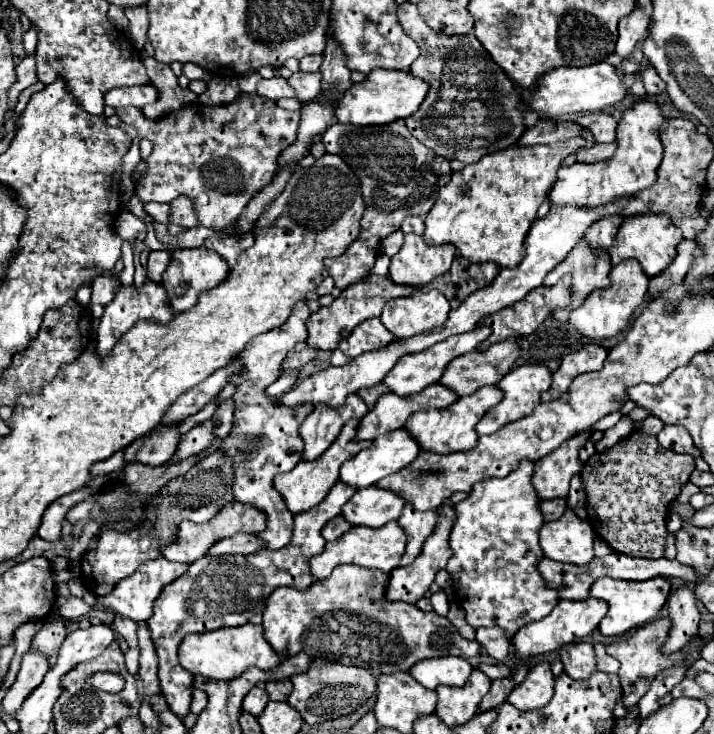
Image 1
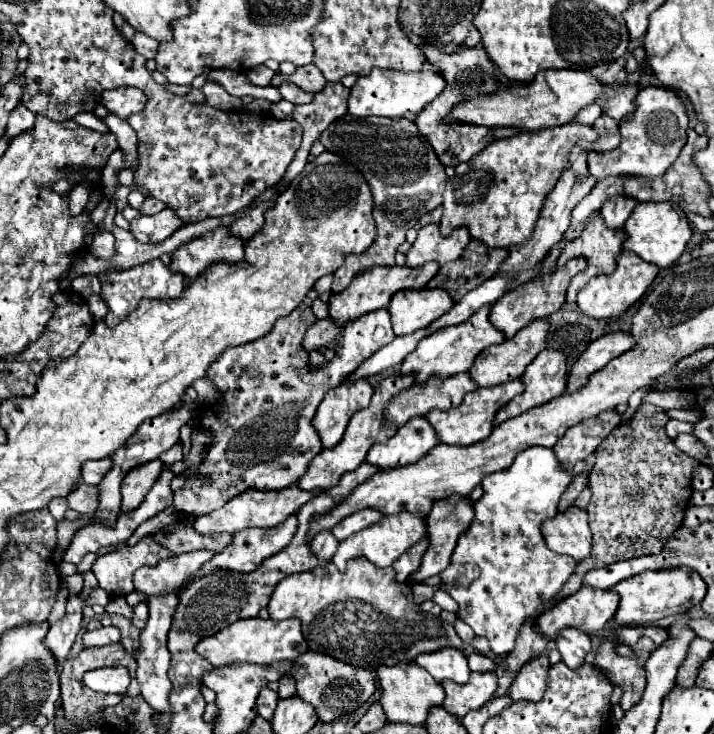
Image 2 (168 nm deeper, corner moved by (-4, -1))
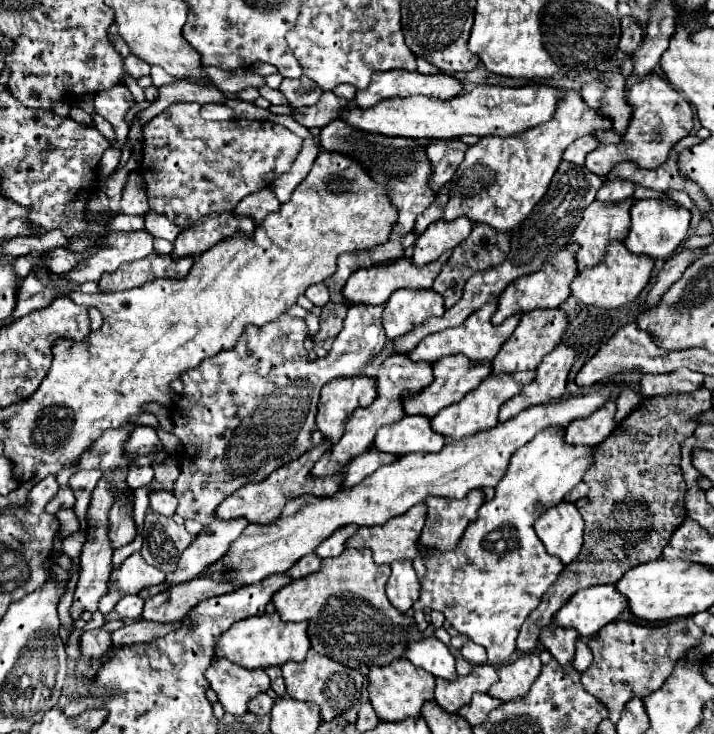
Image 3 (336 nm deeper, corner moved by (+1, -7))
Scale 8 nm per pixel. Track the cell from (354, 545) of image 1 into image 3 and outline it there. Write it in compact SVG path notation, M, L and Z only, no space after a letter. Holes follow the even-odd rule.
M425 503L413 505L403 517L393 517L391 521L387 521L385 525L377 525L377 527L361 527L349 541L347 541L347 549L371 549L373 559L377 565L389 565L397 559L415 559L419 555L417 549L417 541L425 523L425 515L427 515L427 507Z

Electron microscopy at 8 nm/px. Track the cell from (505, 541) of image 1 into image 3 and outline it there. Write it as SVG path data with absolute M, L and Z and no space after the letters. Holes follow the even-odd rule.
M555 427L537 433L531 443L517 449L505 477L495 487L495 497L481 505L477 519L469 523L469 529L463 533L455 551L435 551L425 559L427 575L421 581L421 597L413 607L441 611L455 631L467 633L471 641L487 649L491 665L503 665L515 651L515 639L521 623L539 605L545 591L557 581L565 567L557 557L545 551L543 543L535 535L533 523L541 513L559 505L563 497L581 481L583 473L591 465L591 455L593 447L571 447L563 443L563 429Z

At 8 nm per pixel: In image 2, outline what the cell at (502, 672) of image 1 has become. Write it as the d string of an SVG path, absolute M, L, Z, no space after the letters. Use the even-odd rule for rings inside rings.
M472 653L468 657L468 665L470 665L470 671L494 671L496 665L492 659L488 659L486 655L480 655L480 653Z

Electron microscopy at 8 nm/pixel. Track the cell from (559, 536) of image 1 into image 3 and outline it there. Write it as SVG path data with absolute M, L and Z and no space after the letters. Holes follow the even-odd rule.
M559 503L535 521L535 531L549 555L569 565L583 547L583 517L573 503Z

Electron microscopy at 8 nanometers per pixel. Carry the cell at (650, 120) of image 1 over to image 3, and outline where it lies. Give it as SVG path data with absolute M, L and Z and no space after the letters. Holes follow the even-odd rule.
M655 73L647 75L639 85L631 87L627 103L631 105L633 115L631 115L625 139L617 145L603 145L603 147L599 147L587 155L587 161L585 161L587 169L599 177L605 177L621 161L637 163L643 169L657 169L659 165L663 165L667 161L673 145L679 139L687 137L693 129L691 105L685 101L685 97L679 91L669 87Z

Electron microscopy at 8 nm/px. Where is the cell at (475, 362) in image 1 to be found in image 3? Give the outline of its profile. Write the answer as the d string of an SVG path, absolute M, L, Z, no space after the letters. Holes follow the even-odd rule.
M535 309L521 317L519 327L515 333L503 343L499 353L493 359L493 373L517 373L517 371L529 371L539 365L539 361L553 351L553 347L561 341L565 327L567 327L567 315L561 309Z

